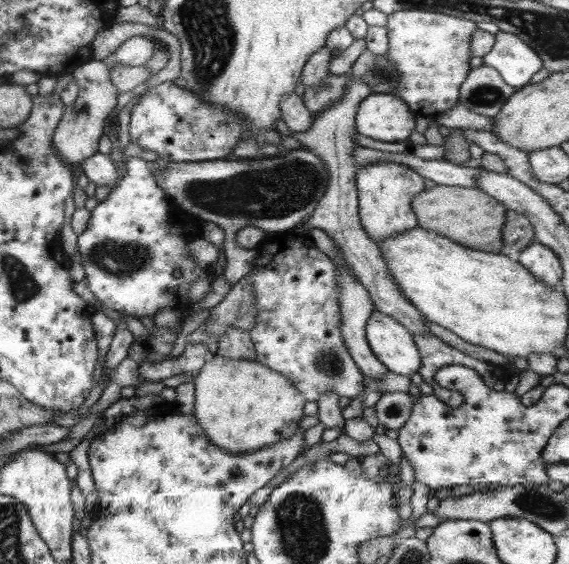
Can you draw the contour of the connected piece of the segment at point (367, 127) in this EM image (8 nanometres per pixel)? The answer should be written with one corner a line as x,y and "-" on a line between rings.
376,93
362,99
354,115
355,131
384,143
408,141
415,117
396,95

